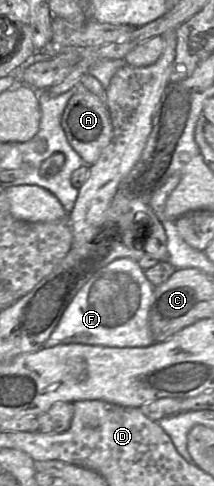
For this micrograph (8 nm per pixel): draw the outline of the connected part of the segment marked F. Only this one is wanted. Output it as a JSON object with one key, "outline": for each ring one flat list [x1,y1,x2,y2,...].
{"outline":[[118,258,98,270,77,292,43,347,88,344,111,347,146,347,155,343,149,314,154,286,138,262]]}

